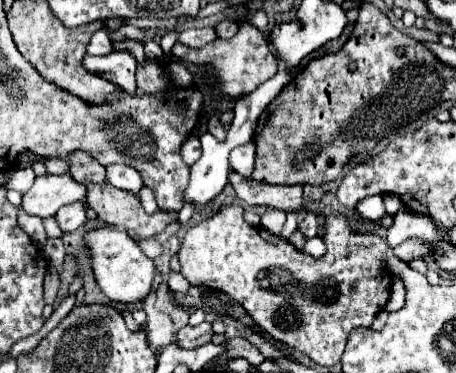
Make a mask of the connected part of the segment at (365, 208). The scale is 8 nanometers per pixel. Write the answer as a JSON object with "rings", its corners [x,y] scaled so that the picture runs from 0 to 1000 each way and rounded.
{"rings":[[[809,525],[800,536],[792,536],[783,547],[783,568],[809,590],[831,590],[836,579],[849,574],[844,552],[840,552],[840,531],[836,525]]]}

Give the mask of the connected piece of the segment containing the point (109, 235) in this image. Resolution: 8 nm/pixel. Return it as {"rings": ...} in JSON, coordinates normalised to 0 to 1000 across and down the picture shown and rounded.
{"rings":[[[243,606],[208,611],[182,627],[182,649],[200,686],[200,718],[213,767],[230,794],[252,810],[300,810],[327,788],[340,713],[300,660],[300,649],[270,617],[252,617]]]}

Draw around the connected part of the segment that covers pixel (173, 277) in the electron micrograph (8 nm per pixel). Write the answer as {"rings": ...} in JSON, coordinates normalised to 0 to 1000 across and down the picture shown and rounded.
{"rings":[[[375,729],[375,735],[371,735],[371,772],[375,772],[375,777],[406,788],[406,783],[414,777],[414,767],[419,767],[419,761],[414,761],[393,729]]]}

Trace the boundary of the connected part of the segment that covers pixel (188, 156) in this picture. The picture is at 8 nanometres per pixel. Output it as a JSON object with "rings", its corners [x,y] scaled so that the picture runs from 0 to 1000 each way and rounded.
{"rings":[[[419,359],[414,375],[406,375],[406,386],[397,397],[397,424],[414,445],[421,445],[441,424],[441,386],[436,386],[436,375],[432,375],[428,359]]]}

